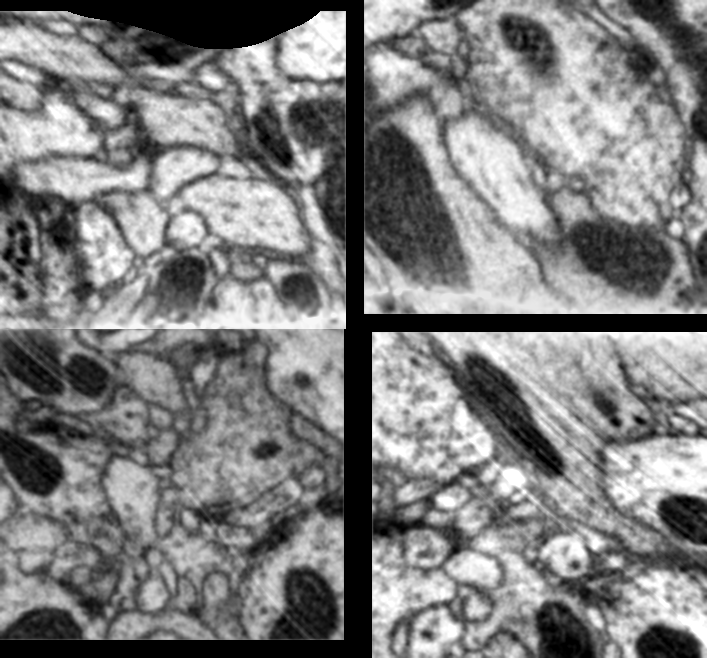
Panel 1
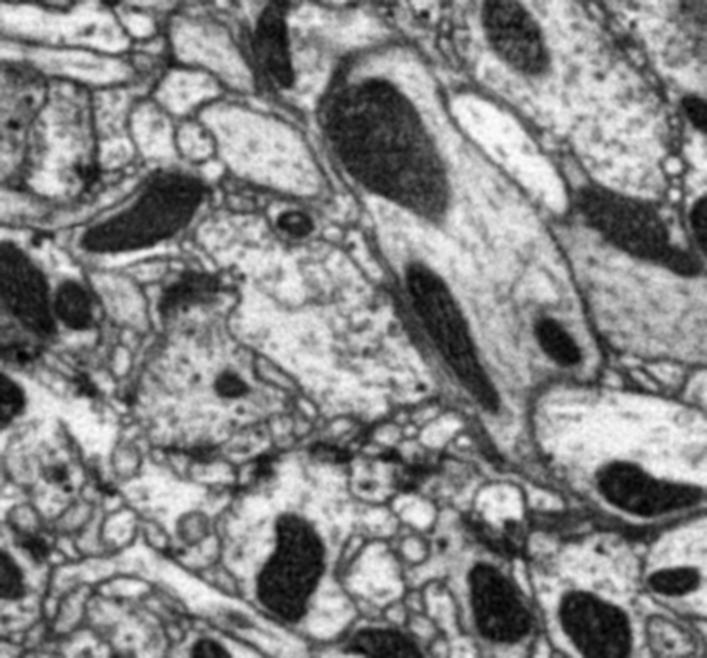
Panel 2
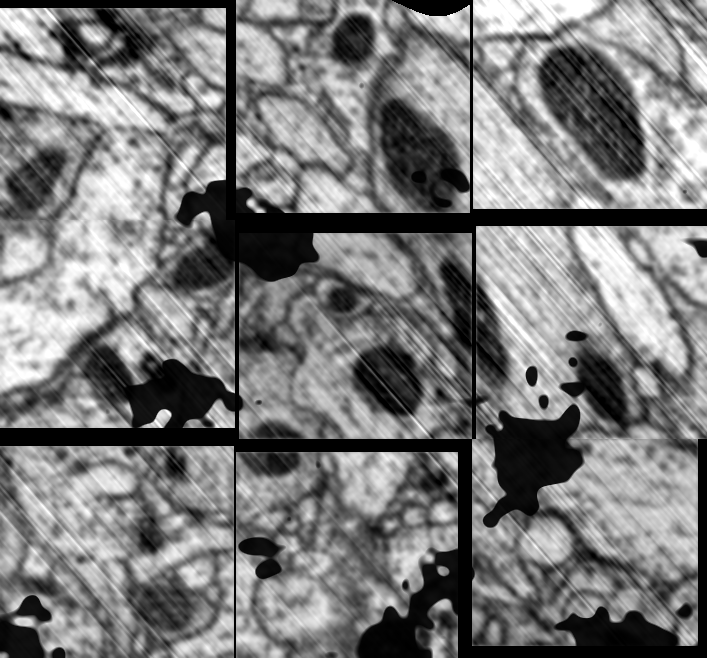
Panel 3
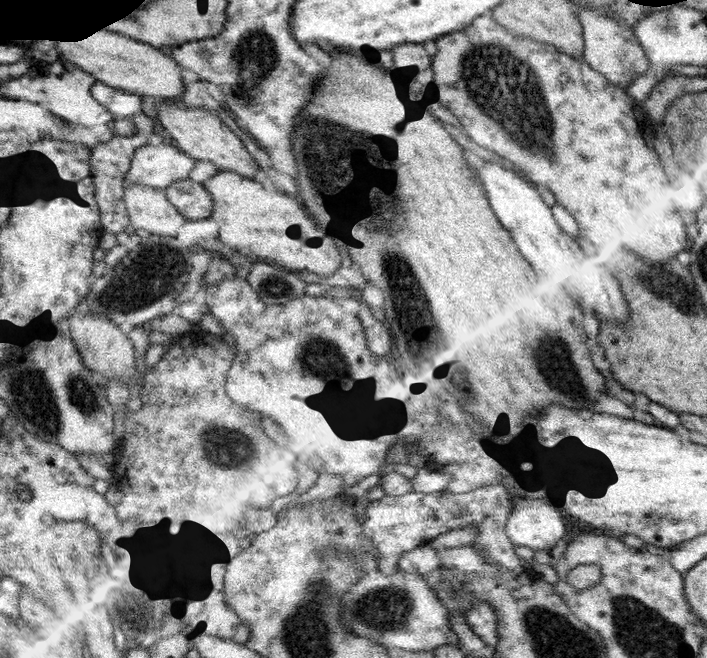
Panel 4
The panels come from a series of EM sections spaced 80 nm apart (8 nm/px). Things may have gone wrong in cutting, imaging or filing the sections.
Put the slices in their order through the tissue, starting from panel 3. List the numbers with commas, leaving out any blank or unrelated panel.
3, 4, 2, 1

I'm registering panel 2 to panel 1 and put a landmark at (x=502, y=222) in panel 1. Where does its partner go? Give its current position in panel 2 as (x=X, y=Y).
(x=496, y=160)

